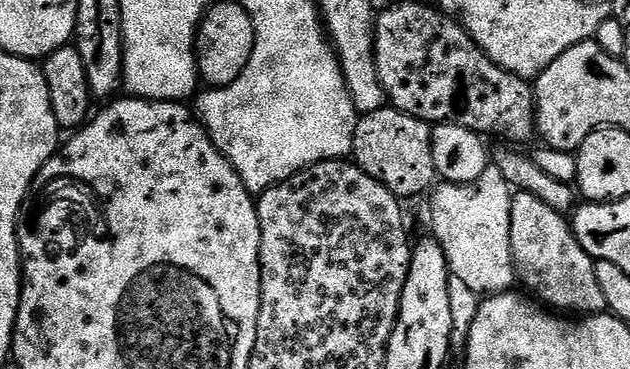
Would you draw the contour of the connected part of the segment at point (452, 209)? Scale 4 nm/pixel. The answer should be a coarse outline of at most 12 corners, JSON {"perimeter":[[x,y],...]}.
{"perimeter":[[491,164],[438,183],[431,234],[485,296],[517,280],[513,189]]}

